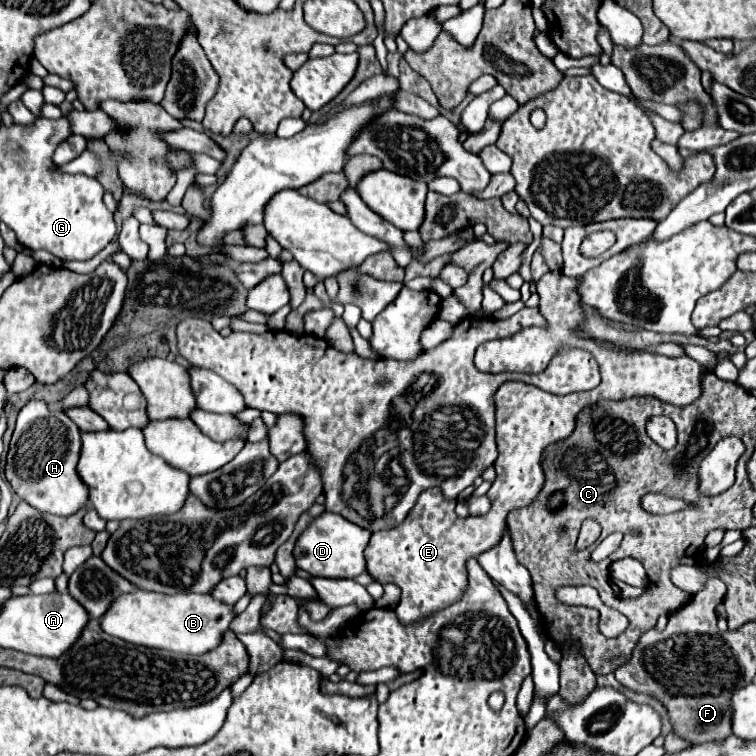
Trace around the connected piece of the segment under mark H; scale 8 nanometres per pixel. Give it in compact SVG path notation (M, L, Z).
M30 400L18 414L6 460L6 480L12 490L40 512L70 516L88 504L88 486L76 472L80 456L80 430L64 414L54 412L44 400Z

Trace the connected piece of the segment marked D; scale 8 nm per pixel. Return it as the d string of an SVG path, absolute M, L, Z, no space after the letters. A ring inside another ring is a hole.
M324 512L316 516L308 528L298 536L294 546L294 560L296 566L312 576L324 576L324 578L354 578L362 572L366 572L364 562L364 548L370 540L370 532L348 522L346 518Z

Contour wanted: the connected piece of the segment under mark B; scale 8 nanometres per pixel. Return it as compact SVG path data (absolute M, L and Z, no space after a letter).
M136 590L128 596L118 596L112 608L108 608L108 612L104 612L104 616L100 618L100 626L106 634L132 644L182 654L206 654L220 644L222 634L228 630L232 618L232 606L214 600L210 594L180 592L168 596L158 592Z

